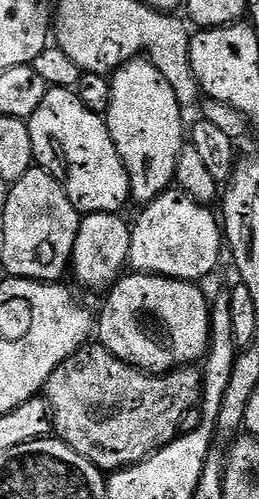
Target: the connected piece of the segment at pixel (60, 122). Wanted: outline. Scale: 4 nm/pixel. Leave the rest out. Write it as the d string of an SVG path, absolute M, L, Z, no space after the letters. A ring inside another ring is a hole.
M48 88L45 99L41 99L41 107L33 111L27 126L29 136L33 139L35 165L40 169L46 169L63 184L68 199L75 204L80 214L119 213L122 205L131 201L131 184L127 168L109 135L106 120L100 114L89 111L89 107L81 103L74 89Z

